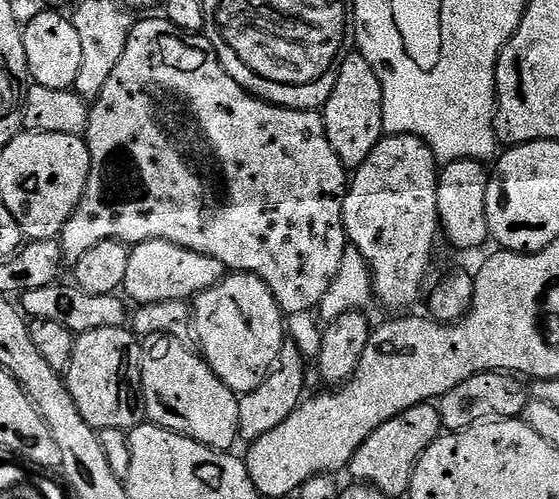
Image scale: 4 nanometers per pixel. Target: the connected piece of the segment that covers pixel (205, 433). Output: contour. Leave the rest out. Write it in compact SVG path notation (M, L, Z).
M146 336L141 346L141 399L143 412L152 423L158 424L181 436L190 436L217 452L229 452L233 443L238 443L239 396L212 372L204 359L192 347L180 344L170 336Z

